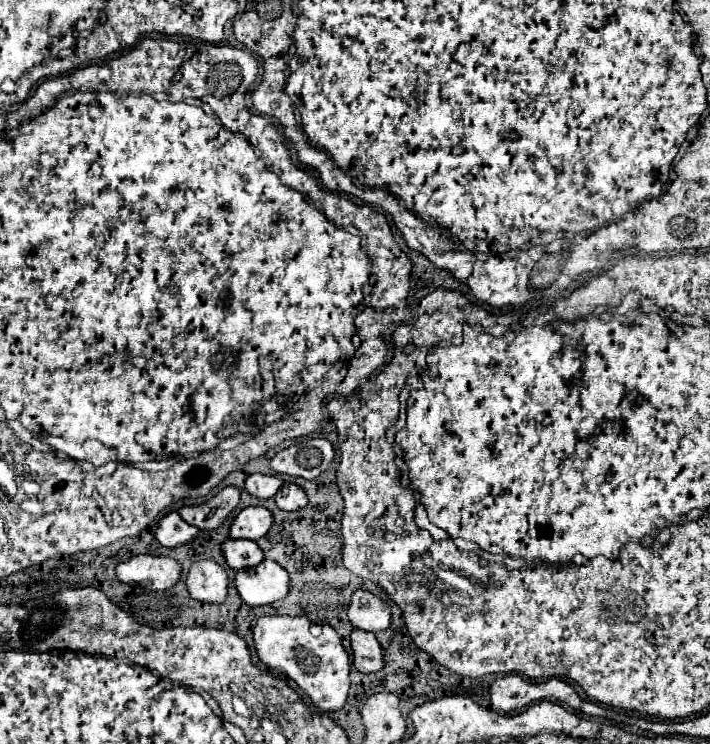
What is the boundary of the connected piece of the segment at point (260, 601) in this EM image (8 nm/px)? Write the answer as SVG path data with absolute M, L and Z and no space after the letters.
M264 559L256 567L236 571L234 583L238 595L248 605L268 605L284 599L288 593L288 573L272 559Z

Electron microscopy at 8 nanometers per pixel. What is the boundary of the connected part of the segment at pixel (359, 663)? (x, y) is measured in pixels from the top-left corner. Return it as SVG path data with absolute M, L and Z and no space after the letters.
M352 629L350 643L352 643L354 667L360 673L374 673L374 671L378 671L378 669L384 667L382 647L376 641L374 633L362 631L362 629Z

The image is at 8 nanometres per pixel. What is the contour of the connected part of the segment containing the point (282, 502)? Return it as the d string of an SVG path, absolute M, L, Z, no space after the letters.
M284 483L284 485L278 489L274 501L276 501L276 505L278 505L280 509L284 509L284 511L298 511L298 509L306 507L306 503L308 503L306 493L302 491L302 487L298 487L298 485L294 485L294 483Z

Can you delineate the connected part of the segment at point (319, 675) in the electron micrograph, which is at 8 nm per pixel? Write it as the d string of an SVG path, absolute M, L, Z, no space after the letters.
M262 615L254 627L254 643L260 661L274 671L286 673L324 713L342 709L350 689L350 657L330 625L318 625L306 617Z

